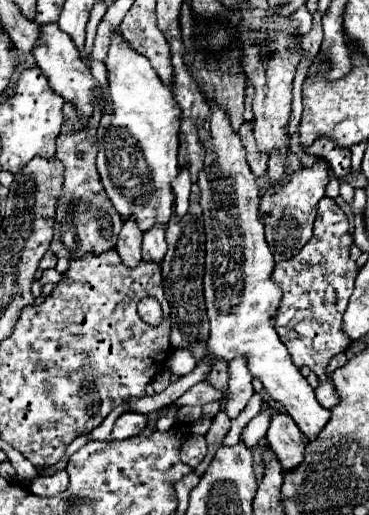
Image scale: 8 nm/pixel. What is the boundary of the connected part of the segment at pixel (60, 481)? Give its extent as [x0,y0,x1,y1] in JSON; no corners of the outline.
[30,471,68,497]

